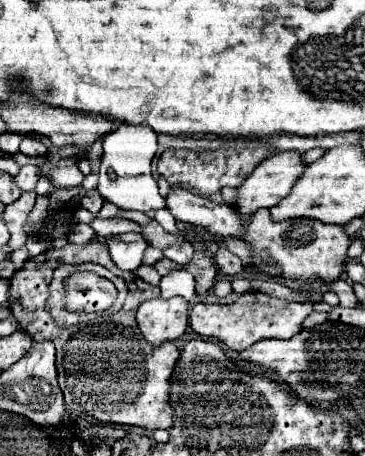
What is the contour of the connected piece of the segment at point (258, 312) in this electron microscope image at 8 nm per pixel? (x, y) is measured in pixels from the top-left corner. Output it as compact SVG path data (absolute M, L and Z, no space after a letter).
M252 291L244 293L244 297L232 305L194 305L190 313L190 327L202 337L222 341L228 349L244 351L244 347L250 347L260 339L288 339L296 335L298 331L302 331L302 321L306 315L312 313L312 307L312 303L294 303L270 297L260 291Z

